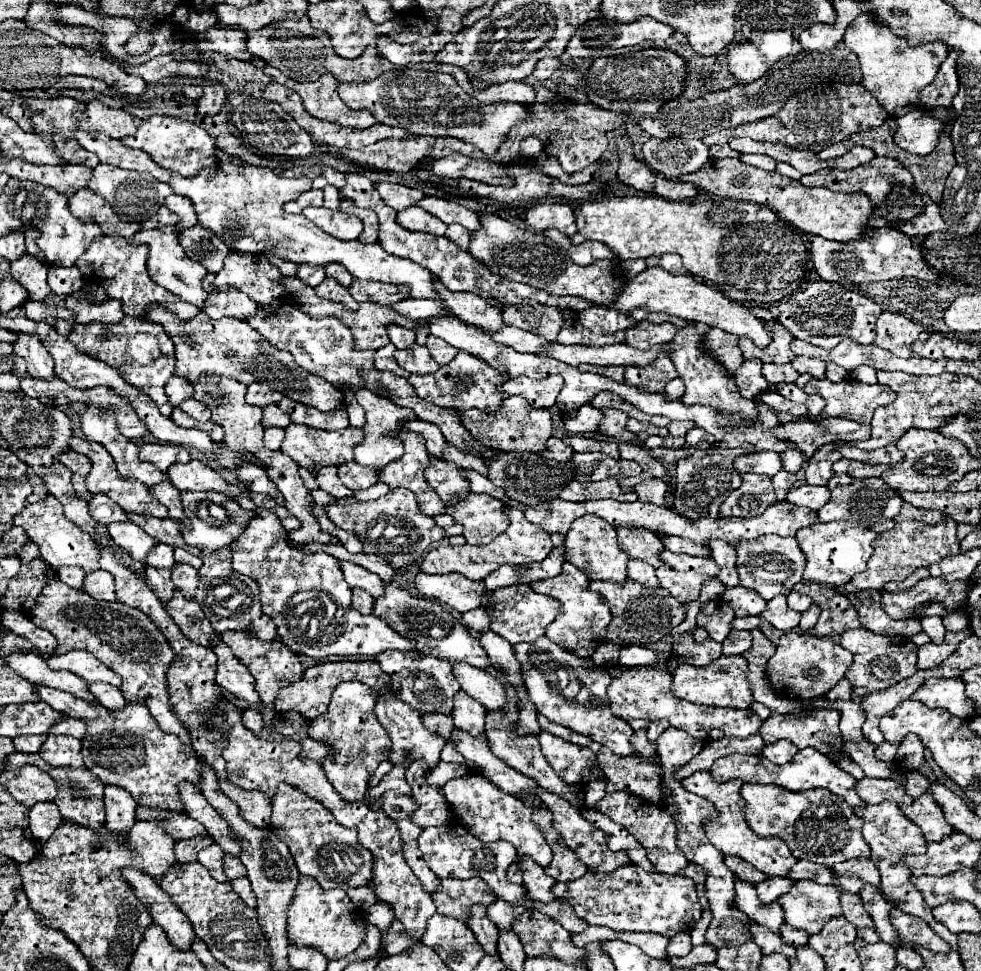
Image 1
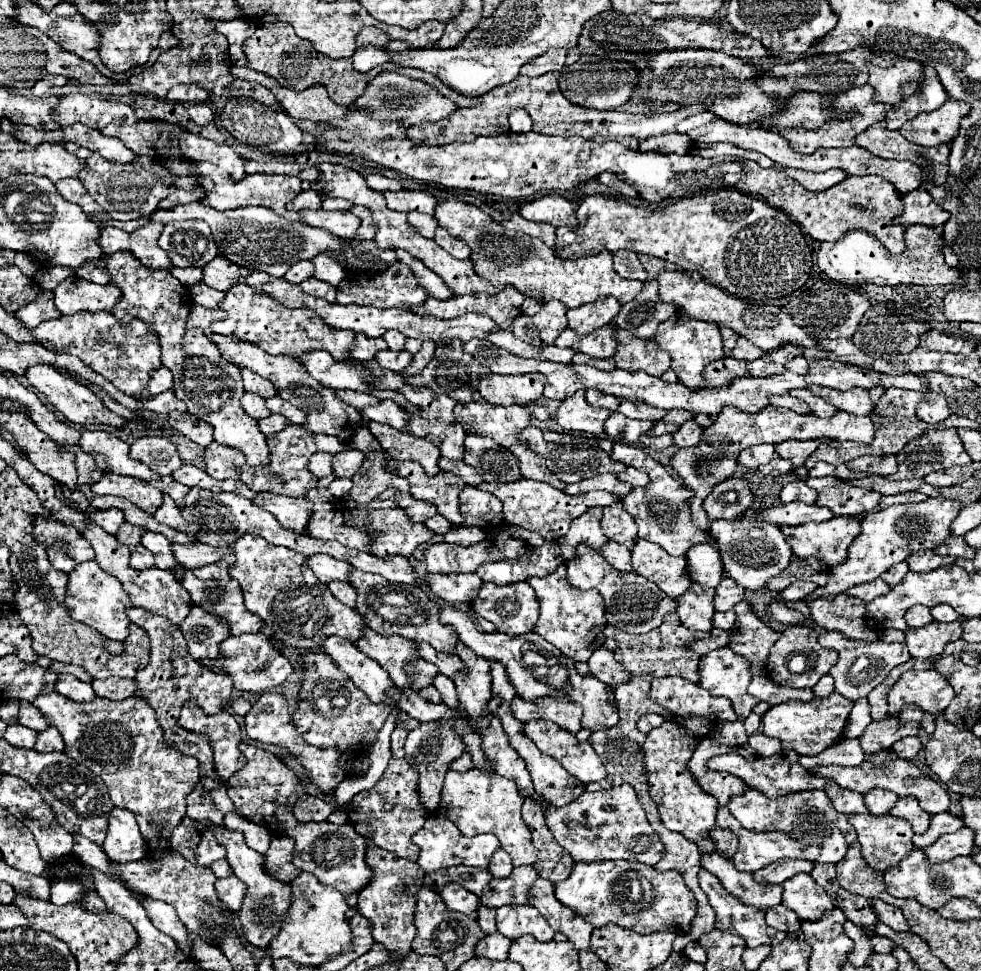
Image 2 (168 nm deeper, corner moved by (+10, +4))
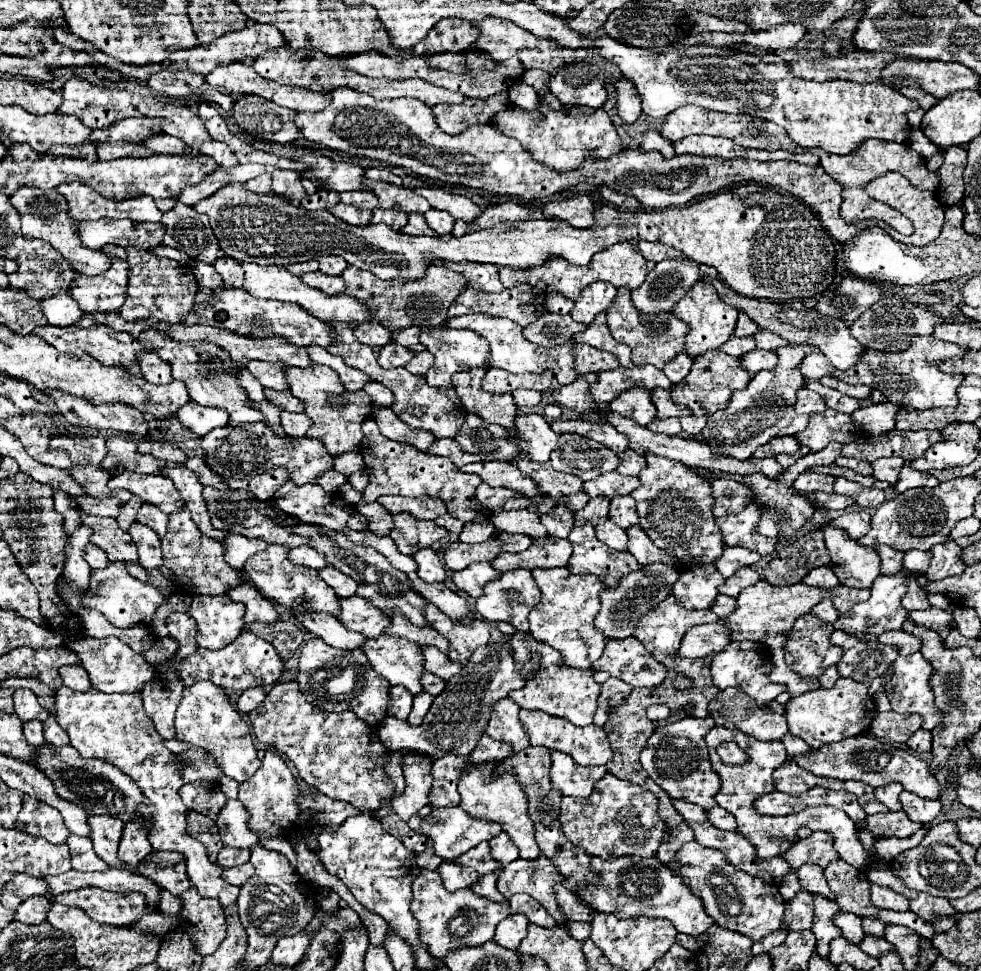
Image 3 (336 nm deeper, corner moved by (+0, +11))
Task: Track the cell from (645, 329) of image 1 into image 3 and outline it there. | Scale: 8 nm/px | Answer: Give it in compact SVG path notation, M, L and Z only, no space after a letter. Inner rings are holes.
M663 260L649 270L647 280L631 292L635 308L647 320L651 314L669 312L687 290L699 280L699 266L693 260Z

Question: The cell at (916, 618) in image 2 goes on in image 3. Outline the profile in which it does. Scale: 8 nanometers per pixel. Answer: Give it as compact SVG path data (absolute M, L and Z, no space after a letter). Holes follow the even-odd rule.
M909 580L909 588L907 588L907 594L901 600L901 604L905 610L925 610L925 608L929 608L927 592L915 580Z

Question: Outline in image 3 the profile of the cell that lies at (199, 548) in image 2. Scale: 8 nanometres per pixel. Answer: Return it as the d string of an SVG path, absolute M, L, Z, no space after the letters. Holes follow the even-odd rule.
M231 534L225 540L225 560L233 568L241 570L243 564L247 562L247 558L251 558L253 554L257 554L265 548L267 548L267 544L261 538L245 538L239 534Z

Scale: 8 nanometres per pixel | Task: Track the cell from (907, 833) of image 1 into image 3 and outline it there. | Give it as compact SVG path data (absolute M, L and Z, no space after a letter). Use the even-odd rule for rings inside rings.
M903 810L867 816L867 830L879 838L889 838L889 836L909 838L919 828L923 828L923 824L909 820Z

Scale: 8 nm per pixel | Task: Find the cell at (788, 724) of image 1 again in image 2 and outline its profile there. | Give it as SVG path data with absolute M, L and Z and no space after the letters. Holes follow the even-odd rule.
M831 693L823 699L813 699L809 703L787 701L783 705L771 707L761 719L761 733L767 737L777 737L783 749L793 749L799 755L819 755L823 749L835 745L843 737L845 721L851 713L853 703L839 693Z

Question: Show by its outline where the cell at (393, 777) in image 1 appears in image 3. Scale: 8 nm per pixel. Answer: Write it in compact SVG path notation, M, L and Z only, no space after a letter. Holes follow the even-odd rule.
M421 692L421 696L415 696L413 698L413 708L411 708L411 714L407 718L407 722L411 726L419 726L425 718L425 714L429 712L431 708L431 702L433 702L433 696L429 692Z

